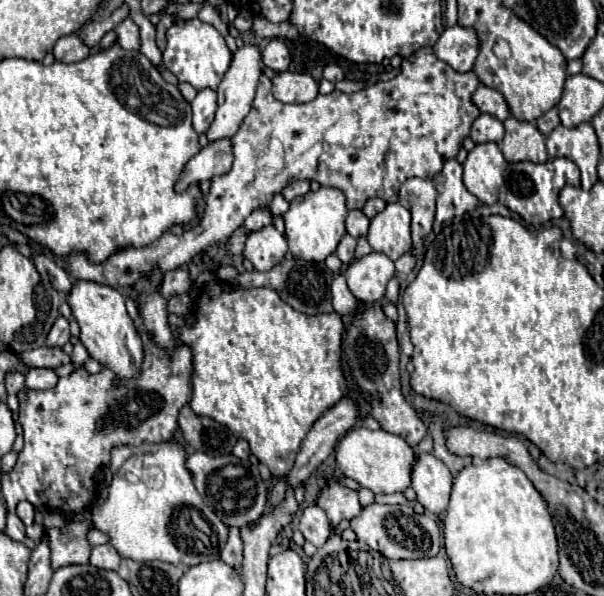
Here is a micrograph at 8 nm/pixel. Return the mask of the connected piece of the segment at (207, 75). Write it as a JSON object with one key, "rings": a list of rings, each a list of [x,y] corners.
{"rings":[[[194,18],[186,24],[170,26],[170,30],[166,32],[166,40],[168,40],[168,44],[166,44],[166,50],[162,52],[162,60],[164,60],[166,68],[180,82],[188,82],[196,90],[202,90],[202,88],[216,90],[216,86],[220,84],[220,80],[224,78],[224,74],[232,62],[232,52],[228,50],[224,36],[212,24],[206,24],[198,18]]]}

